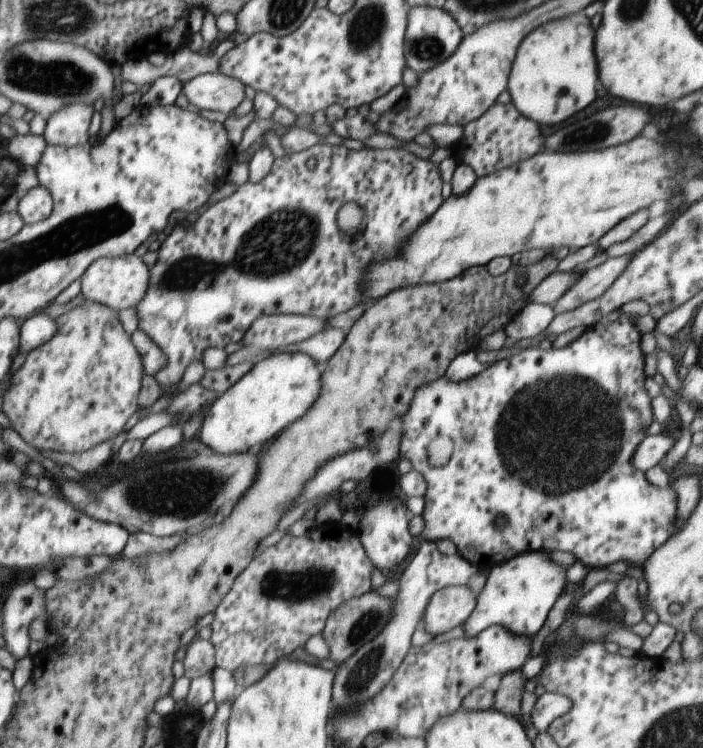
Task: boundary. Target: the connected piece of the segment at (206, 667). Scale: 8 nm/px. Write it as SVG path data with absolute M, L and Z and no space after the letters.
M195 638L188 646L186 658L184 658L185 675L192 680L200 678L214 670L214 646L209 640Z

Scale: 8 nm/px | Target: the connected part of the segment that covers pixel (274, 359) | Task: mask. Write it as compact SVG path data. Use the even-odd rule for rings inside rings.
M303 351L290 354L274 353L257 362L210 407L203 419L197 440L221 455L246 454L246 452L256 455L260 447L268 440L280 436L280 432L284 432L290 425L300 421L308 412L308 408L318 400L320 372L318 372L316 361L312 355Z

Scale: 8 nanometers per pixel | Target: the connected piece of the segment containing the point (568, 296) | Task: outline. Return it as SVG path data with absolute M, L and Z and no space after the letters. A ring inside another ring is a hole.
M630 255L610 257L600 266L584 271L584 276L552 305L554 314L564 314L564 312L576 310L594 298L600 298L609 286L614 284L616 278L626 270L630 260Z

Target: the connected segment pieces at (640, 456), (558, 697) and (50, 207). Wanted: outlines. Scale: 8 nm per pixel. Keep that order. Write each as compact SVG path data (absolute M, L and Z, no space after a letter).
M679 432L674 434L664 433L650 435L638 448L634 454L634 466L641 468L644 471L654 468L656 464L664 462L664 458L670 450L675 446L679 439Z
M545 692L538 697L537 706L532 712L533 724L538 732L546 732L556 718L564 716L570 710L570 698L558 692Z
M39 185L28 192L26 198L20 200L20 216L25 218L27 224L36 224L48 220L55 209L53 194L46 187Z

